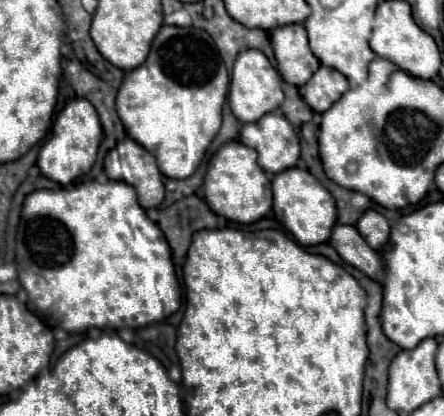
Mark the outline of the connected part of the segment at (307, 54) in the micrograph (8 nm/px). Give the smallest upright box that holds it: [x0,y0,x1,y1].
[270,23,320,87]

